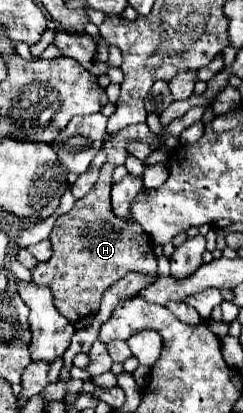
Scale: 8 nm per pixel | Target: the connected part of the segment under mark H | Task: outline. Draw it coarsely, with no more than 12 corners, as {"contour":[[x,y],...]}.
{"contour":[[146,124],[108,134],[92,190],[52,228],[32,280],[70,322],[128,272],[156,276],[148,234],[116,218],[112,170]]}

